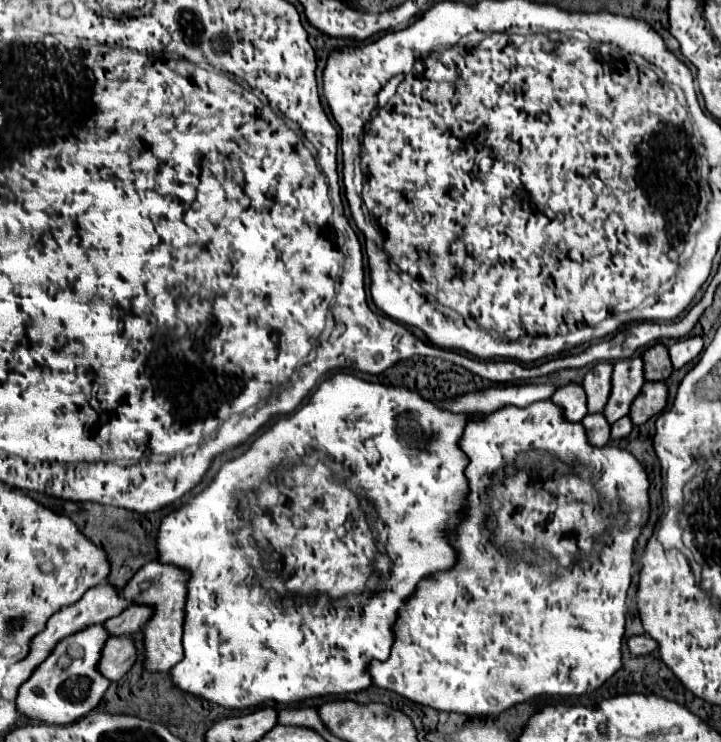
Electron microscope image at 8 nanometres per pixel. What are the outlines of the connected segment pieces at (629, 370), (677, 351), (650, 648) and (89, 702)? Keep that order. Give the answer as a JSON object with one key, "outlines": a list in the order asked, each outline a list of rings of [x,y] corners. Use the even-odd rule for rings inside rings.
{"outlines":[[[[632,356],[628,360],[618,360],[614,364],[612,376],[612,394],[604,408],[604,416],[610,424],[620,420],[630,412],[630,406],[644,386],[644,360],[642,356]]],[[[690,336],[686,340],[678,340],[674,346],[670,346],[670,360],[674,368],[682,368],[690,360],[694,360],[704,348],[702,336]]],[[[648,634],[632,636],[632,638],[628,638],[628,648],[630,648],[630,652],[634,652],[638,656],[646,656],[646,654],[658,650],[658,642],[654,638],[650,638]]],[[[94,624],[56,644],[52,654],[34,670],[30,680],[22,684],[16,698],[16,706],[20,708],[20,712],[28,718],[50,722],[50,724],[72,724],[84,718],[88,712],[92,712],[110,686],[110,680],[98,670],[102,648],[108,636],[110,634],[104,628],[104,624]],[[64,654],[70,658],[70,666],[66,668],[58,666],[58,658]]]]}

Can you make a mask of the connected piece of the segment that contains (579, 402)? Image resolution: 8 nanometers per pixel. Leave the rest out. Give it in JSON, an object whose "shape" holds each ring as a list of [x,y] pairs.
{"shape":[[[570,382],[570,384],[562,386],[562,388],[558,388],[556,396],[552,396],[552,400],[564,408],[564,416],[570,422],[582,420],[584,414],[588,412],[586,410],[586,392],[584,392],[582,384]]]}

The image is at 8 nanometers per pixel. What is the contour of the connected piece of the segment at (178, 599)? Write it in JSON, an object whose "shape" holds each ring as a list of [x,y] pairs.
{"shape":[[[154,560],[144,568],[140,568],[124,588],[124,596],[128,598],[136,596],[136,602],[154,606],[156,610],[152,620],[144,626],[144,644],[146,644],[144,666],[152,672],[170,670],[174,664],[178,664],[182,656],[182,624],[184,624],[184,608],[188,596],[188,580],[190,574],[184,568]]]}

